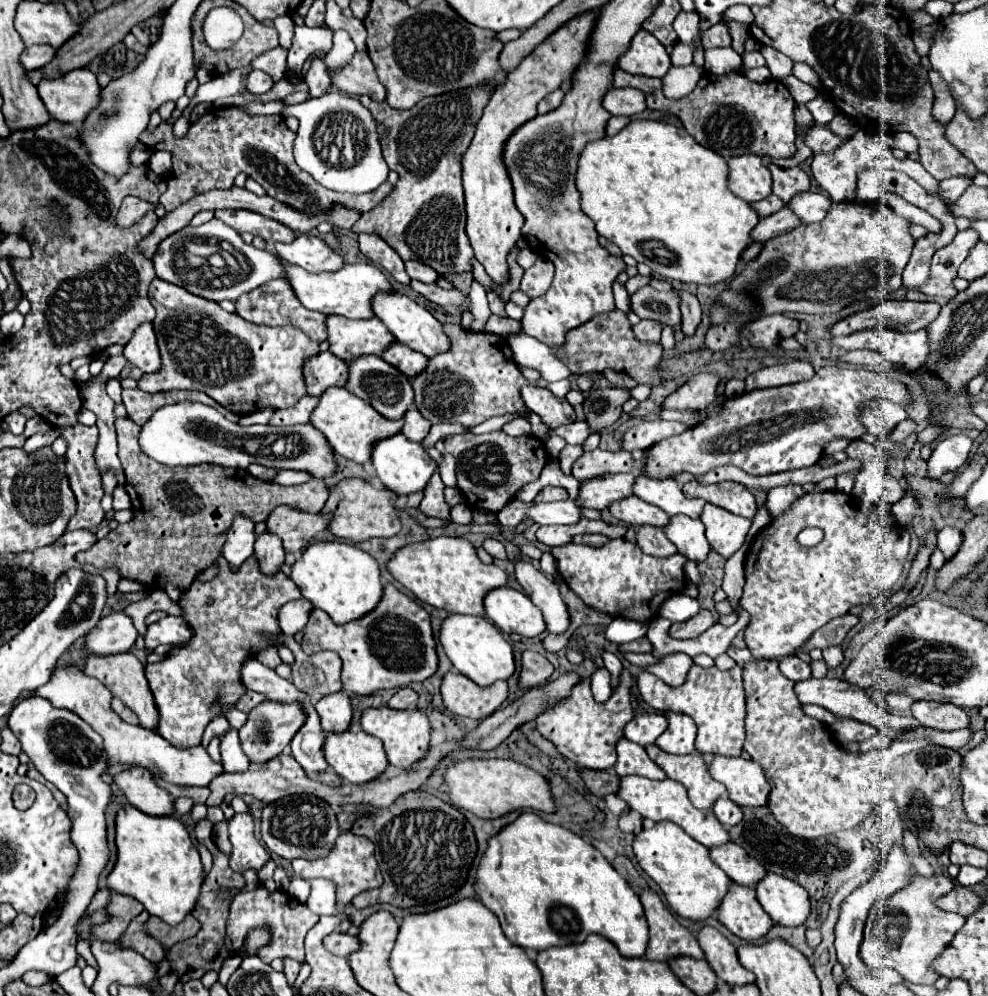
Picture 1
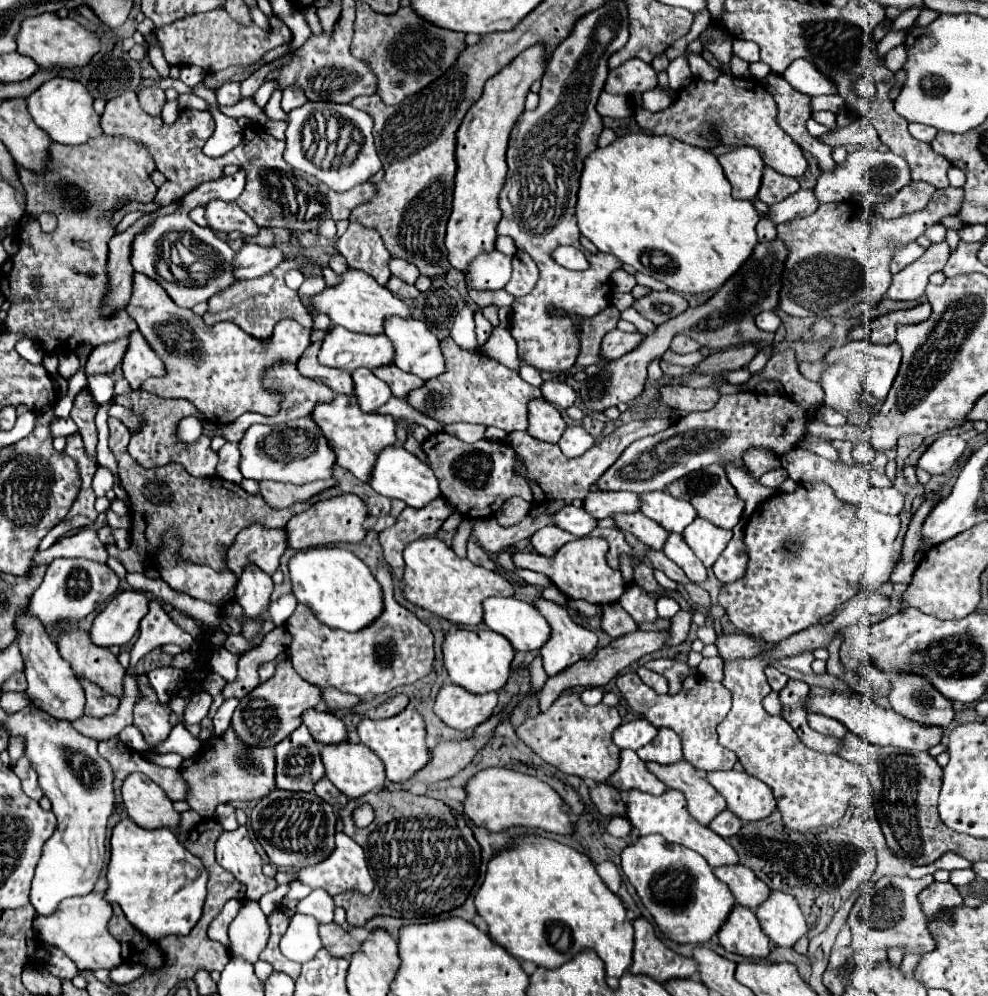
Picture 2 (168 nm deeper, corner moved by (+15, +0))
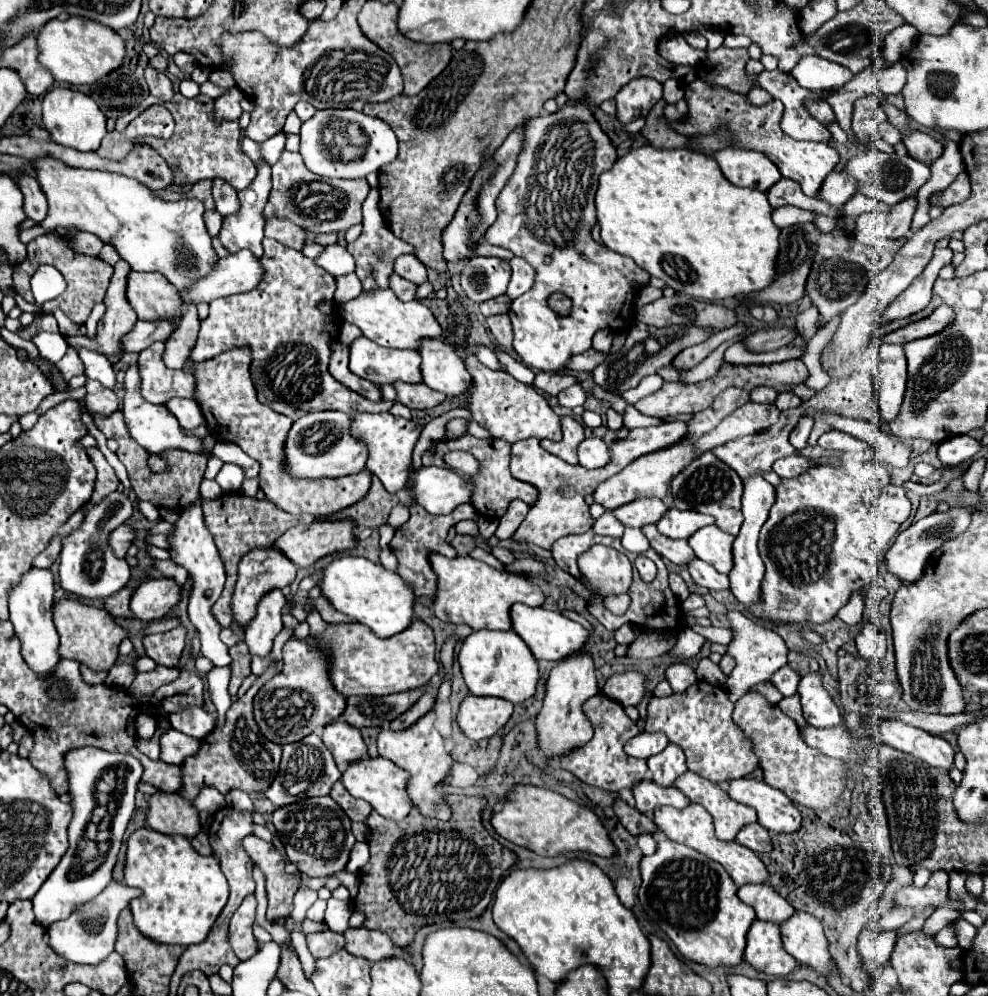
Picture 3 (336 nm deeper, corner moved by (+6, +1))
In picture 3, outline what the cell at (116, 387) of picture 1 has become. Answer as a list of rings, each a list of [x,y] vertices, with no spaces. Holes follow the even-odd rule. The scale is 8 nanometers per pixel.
[[[78,350],[84,368],[86,368],[86,376],[92,380],[98,380],[102,386],[114,390],[116,388],[116,372],[110,364],[110,360],[102,354],[90,352],[90,350]]]

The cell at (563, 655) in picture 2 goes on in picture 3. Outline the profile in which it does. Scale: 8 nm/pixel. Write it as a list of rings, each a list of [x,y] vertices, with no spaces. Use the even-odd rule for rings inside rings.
[[[576,650],[570,656],[562,658],[550,672],[548,684],[546,684],[546,696],[544,706],[540,714],[536,716],[536,734],[542,748],[542,756],[552,762],[554,758],[562,756],[566,750],[572,750],[574,746],[586,744],[586,740],[592,738],[592,726],[588,718],[582,714],[582,702],[584,698],[590,698],[598,694],[596,688],[596,674],[594,674],[594,662],[592,654],[588,650]]]

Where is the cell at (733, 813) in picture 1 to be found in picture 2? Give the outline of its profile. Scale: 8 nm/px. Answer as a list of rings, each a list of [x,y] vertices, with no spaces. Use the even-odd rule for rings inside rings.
[[[723,811],[711,821],[711,829],[723,839],[731,839],[733,835],[737,835],[737,831],[741,831],[741,827],[743,827],[743,821],[737,819],[737,815],[733,815],[731,811]]]

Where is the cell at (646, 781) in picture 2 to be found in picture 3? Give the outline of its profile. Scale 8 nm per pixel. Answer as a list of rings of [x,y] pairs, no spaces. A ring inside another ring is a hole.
[[[640,780],[634,788],[632,788],[632,796],[636,800],[636,808],[642,814],[652,814],[656,806],[668,804],[674,808],[684,808],[690,804],[690,800],[674,786],[660,786],[654,780]]]

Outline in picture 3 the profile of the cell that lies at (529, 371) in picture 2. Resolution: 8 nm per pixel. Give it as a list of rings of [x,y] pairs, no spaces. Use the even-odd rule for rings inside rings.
[[[576,388],[576,390],[562,390],[558,392],[558,402],[566,408],[576,408],[576,406],[582,406],[586,400],[584,396],[584,390],[582,388]]]

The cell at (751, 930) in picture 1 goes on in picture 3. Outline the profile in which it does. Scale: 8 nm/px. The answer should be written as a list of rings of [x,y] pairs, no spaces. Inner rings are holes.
[[[758,918],[746,934],[744,960],[776,978],[784,978],[796,966],[796,960],[782,948],[778,926]]]

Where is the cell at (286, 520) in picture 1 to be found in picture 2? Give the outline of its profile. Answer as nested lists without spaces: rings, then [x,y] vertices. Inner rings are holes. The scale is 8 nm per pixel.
[[[251,525],[243,529],[229,547],[227,565],[237,575],[237,579],[249,563],[267,575],[273,575],[279,569],[279,559],[285,553],[285,547],[285,529],[265,529],[261,525]]]

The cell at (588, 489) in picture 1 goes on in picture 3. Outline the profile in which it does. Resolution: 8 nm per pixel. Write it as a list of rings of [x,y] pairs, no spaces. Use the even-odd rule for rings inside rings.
[[[636,498],[636,502],[628,502],[620,508],[610,510],[624,526],[642,528],[644,524],[656,524],[662,514],[666,514],[668,506],[658,498]]]

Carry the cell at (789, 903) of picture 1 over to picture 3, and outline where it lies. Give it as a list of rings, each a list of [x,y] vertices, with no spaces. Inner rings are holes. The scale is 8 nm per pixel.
[[[794,910],[794,914],[780,924],[782,942],[788,954],[798,962],[812,966],[820,974],[828,974],[832,968],[832,958],[828,952],[828,942],[818,918],[808,912]]]

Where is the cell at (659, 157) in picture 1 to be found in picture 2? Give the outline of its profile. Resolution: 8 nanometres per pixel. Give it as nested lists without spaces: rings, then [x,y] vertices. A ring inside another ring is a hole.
[[[631,133],[613,145],[593,151],[581,175],[577,201],[577,221],[581,233],[603,253],[615,255],[639,273],[663,281],[677,293],[717,291],[725,279],[735,275],[753,247],[759,243],[755,225],[757,209],[747,199],[733,199],[719,161],[705,149],[687,145],[673,137]]]

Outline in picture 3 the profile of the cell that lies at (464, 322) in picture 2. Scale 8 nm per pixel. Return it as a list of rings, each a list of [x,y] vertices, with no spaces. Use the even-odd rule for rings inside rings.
[[[478,344],[474,350],[476,350],[474,356],[476,356],[484,366],[488,366],[488,368],[492,368],[492,370],[502,370],[500,364],[498,364],[498,360],[496,360],[496,356],[494,356],[494,352],[492,352],[488,346]]]

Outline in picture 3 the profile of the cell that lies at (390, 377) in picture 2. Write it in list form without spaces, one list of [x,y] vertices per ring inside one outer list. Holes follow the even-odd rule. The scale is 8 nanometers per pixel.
[[[394,382],[394,388],[398,392],[398,402],[404,406],[410,406],[410,410],[424,410],[432,408],[446,400],[446,396],[438,390],[432,390],[424,382],[408,384],[408,382]]]

